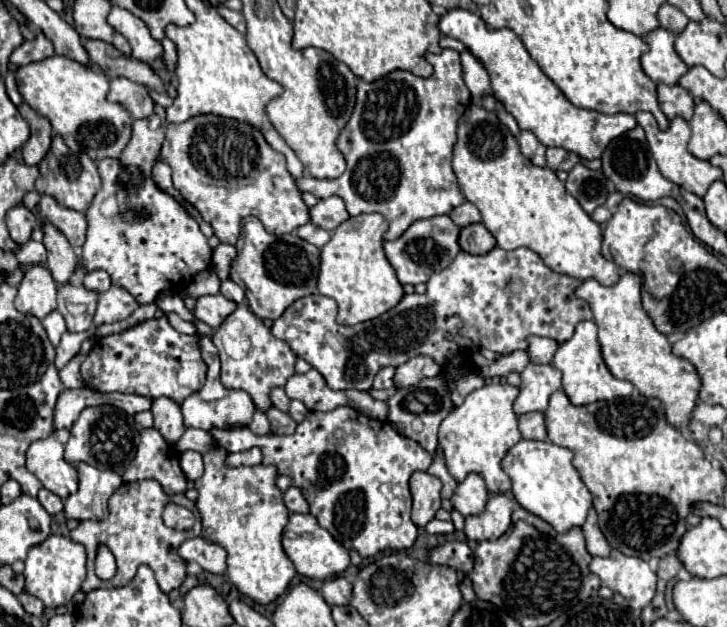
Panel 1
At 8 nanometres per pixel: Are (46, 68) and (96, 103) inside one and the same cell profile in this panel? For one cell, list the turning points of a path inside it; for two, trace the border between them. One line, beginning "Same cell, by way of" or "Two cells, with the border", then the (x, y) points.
Same cell, by way of (51, 79)

